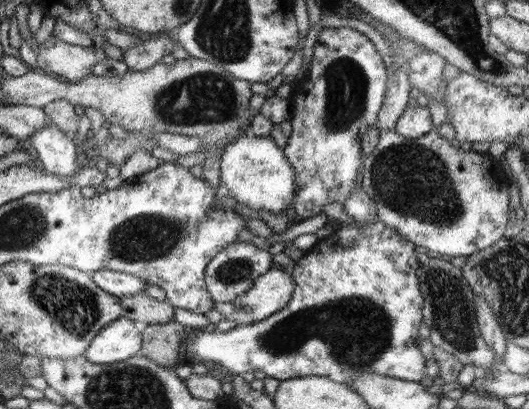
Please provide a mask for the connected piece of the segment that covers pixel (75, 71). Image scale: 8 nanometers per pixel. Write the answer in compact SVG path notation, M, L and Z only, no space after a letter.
M51 36L39 47L37 70L48 75L55 75L58 79L66 80L67 82L81 82L85 77L92 75L93 67L99 61L103 61L106 58L107 55L99 47L94 45L91 47L73 46Z

